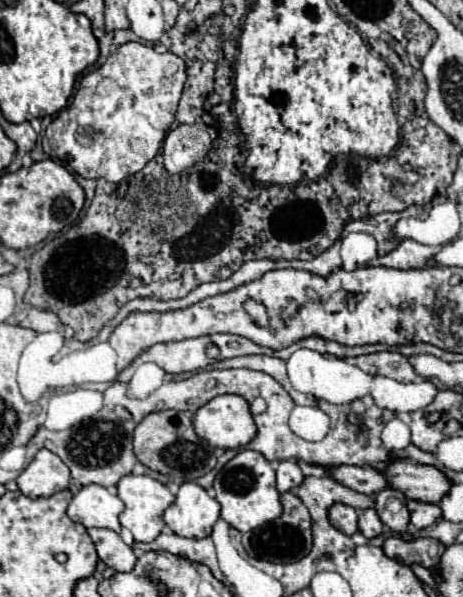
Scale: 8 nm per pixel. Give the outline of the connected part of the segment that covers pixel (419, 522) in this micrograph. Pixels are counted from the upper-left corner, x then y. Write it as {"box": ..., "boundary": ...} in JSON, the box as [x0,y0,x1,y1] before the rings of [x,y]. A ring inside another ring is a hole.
{"box":[407,501,441,529],"boundary":[[[407,501],[409,513],[411,513],[411,523],[417,529],[425,529],[431,527],[439,517],[441,517],[441,509],[433,503],[421,503],[421,501]]]}

